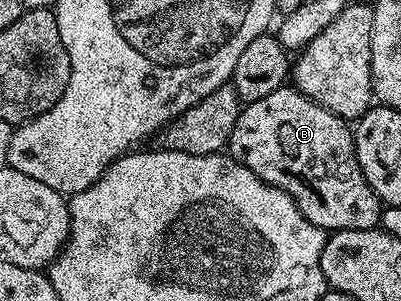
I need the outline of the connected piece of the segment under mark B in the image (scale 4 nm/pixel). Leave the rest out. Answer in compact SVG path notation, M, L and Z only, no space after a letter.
M291 86L276 89L268 93L268 97L260 97L260 101L252 101L239 110L228 144L228 154L240 165L252 169L252 173L259 175L265 183L288 192L302 216L323 232L372 231L379 226L383 204L368 185L356 161L354 133L347 120L313 103Z

